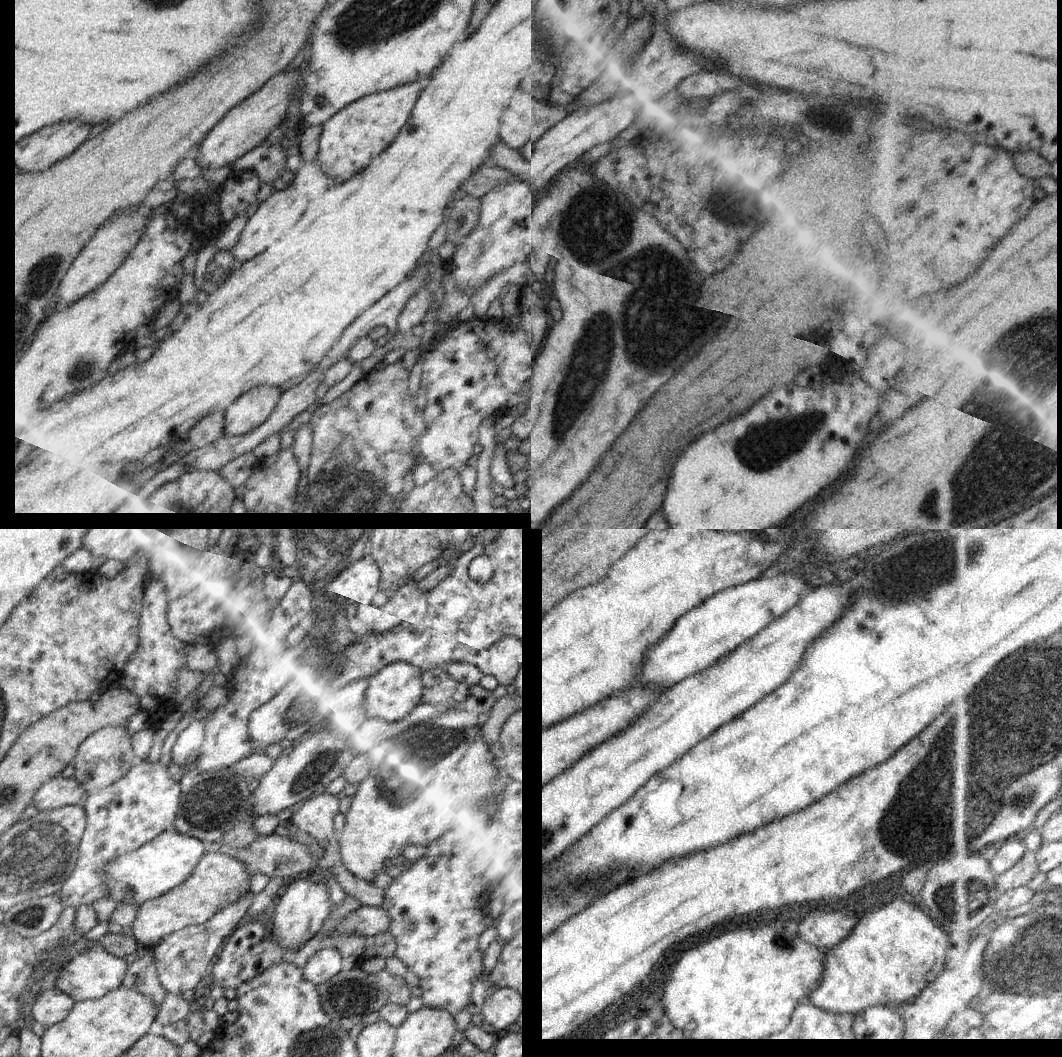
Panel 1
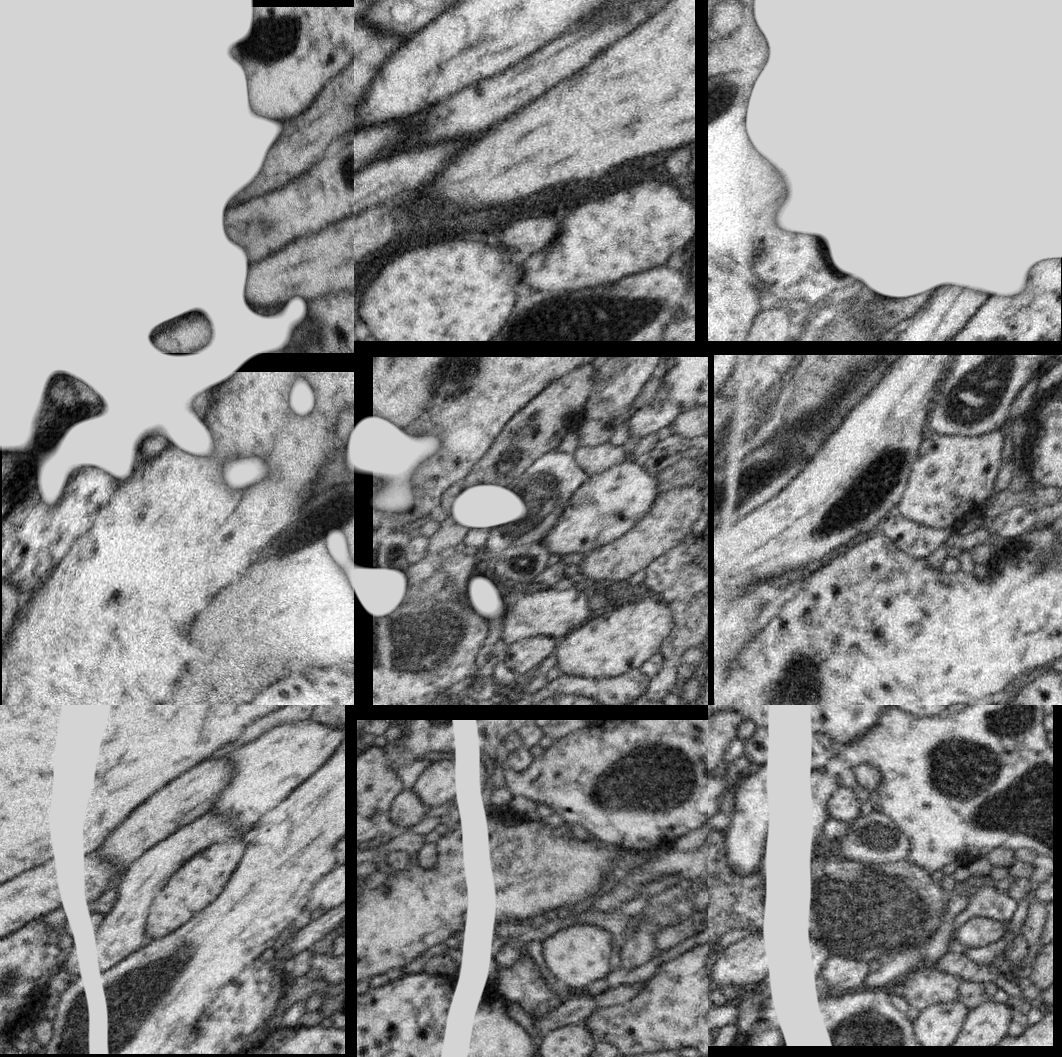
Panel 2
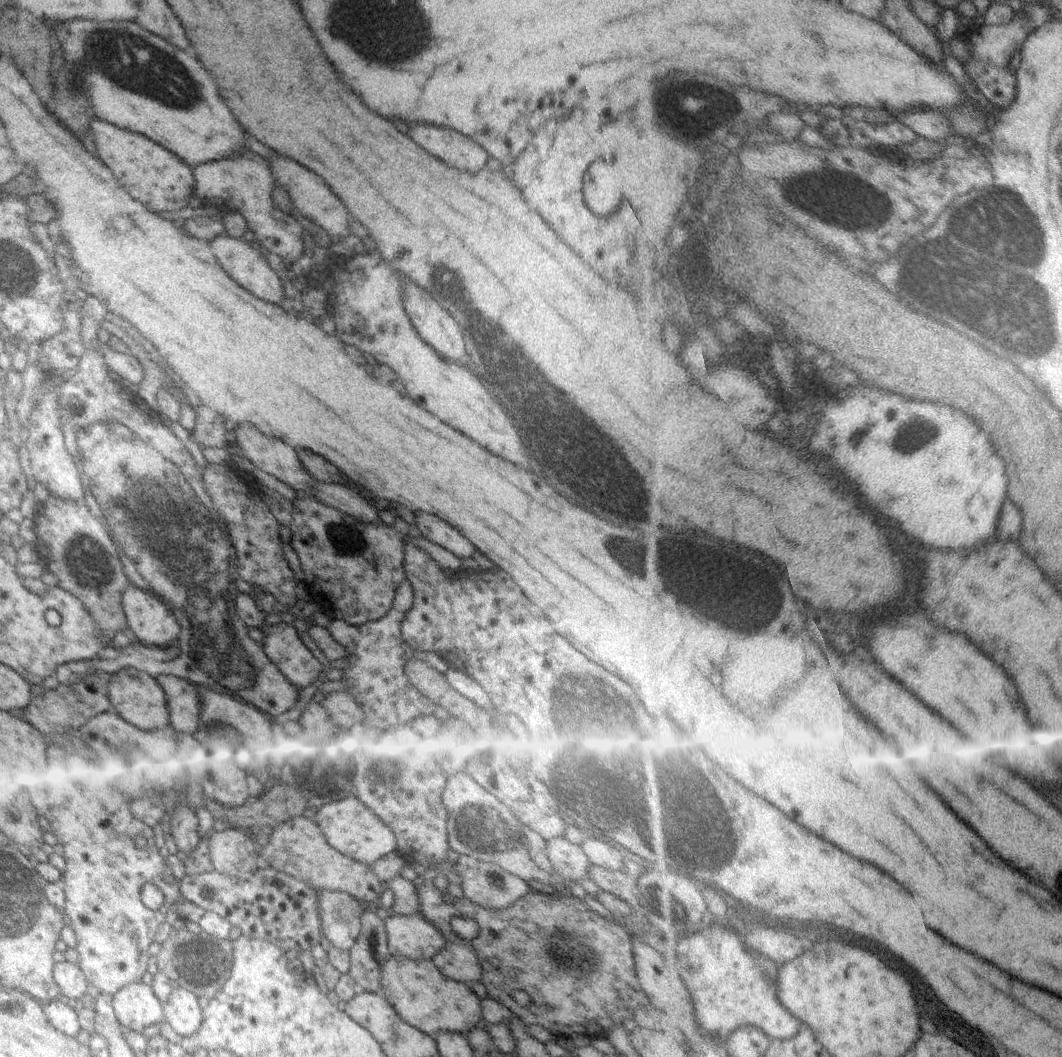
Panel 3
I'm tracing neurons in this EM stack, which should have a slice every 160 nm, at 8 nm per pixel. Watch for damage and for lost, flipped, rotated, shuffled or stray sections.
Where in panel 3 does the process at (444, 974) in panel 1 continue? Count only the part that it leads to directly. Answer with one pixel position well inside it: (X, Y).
(92, 823)

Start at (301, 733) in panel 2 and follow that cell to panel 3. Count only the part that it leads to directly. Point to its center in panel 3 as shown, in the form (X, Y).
(130, 81)

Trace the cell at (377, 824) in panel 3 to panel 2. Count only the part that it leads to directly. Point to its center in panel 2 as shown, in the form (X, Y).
(606, 507)

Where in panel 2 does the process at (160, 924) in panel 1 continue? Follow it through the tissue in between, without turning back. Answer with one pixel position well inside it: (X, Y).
(668, 525)

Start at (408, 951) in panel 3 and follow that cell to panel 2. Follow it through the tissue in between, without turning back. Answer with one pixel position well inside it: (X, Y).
(545, 613)

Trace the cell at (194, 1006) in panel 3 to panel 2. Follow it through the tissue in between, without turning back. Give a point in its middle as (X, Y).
(938, 1027)

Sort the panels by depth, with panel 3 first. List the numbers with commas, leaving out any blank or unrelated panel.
3, 1, 2

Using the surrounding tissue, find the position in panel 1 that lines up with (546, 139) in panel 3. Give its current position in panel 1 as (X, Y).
(996, 159)

